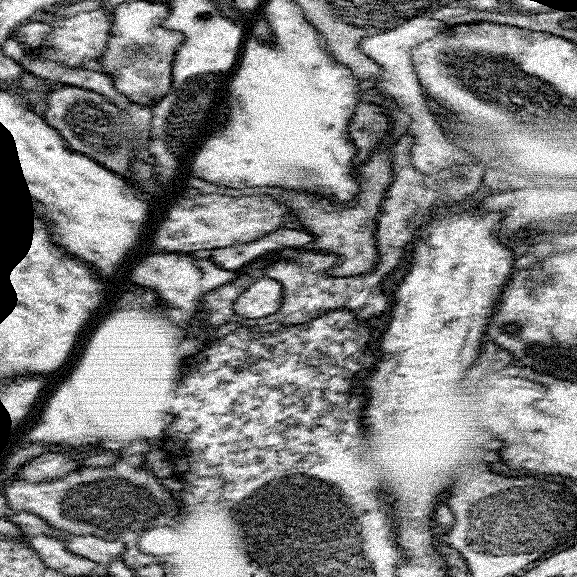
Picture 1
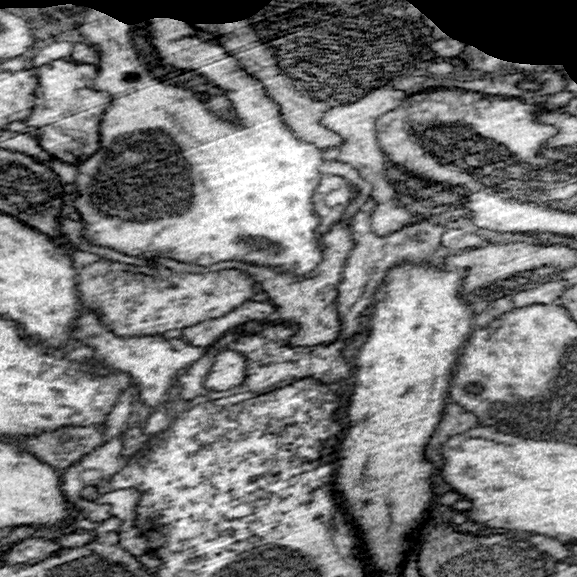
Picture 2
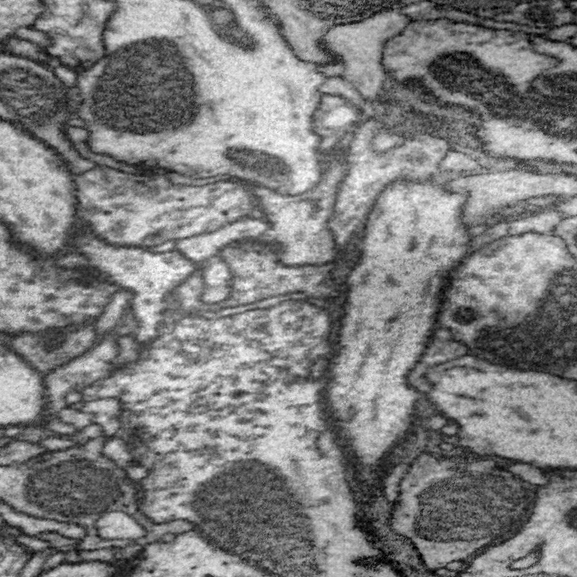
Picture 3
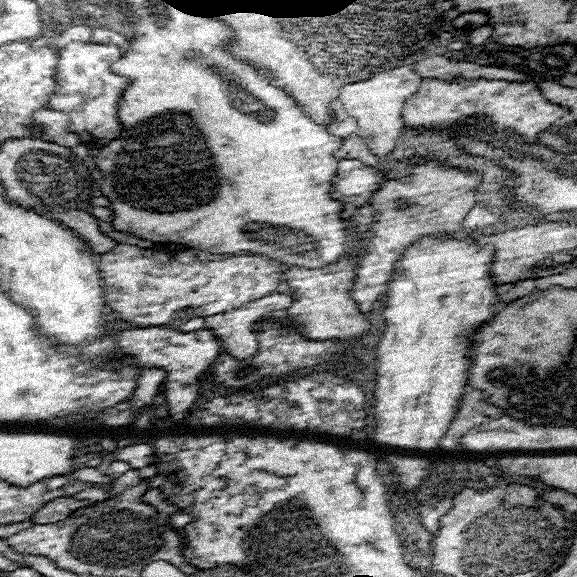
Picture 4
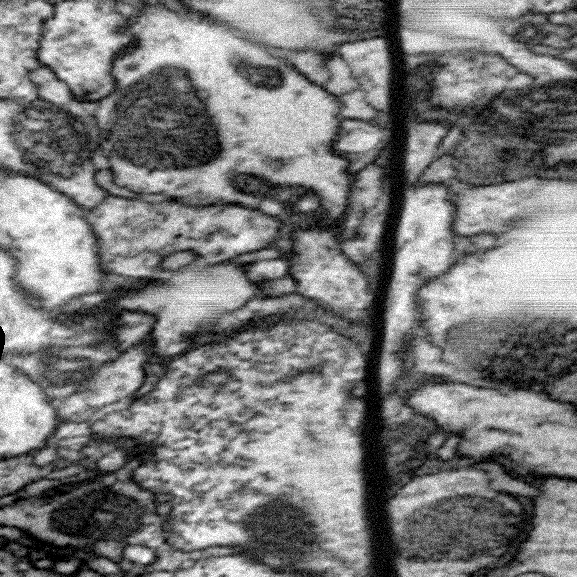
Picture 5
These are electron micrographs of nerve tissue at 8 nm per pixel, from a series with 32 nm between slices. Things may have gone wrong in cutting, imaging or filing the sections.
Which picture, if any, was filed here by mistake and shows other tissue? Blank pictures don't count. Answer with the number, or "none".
none

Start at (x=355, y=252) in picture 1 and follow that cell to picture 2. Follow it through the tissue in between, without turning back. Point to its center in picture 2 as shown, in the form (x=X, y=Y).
(x=308, y=301)

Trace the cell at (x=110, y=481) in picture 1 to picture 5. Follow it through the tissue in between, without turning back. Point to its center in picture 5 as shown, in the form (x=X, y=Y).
(x=103, y=516)

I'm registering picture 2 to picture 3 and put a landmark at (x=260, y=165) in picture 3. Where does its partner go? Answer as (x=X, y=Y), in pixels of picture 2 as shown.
(x=263, y=247)

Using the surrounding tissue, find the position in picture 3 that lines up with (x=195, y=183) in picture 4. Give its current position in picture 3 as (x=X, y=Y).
(x=177, y=106)

